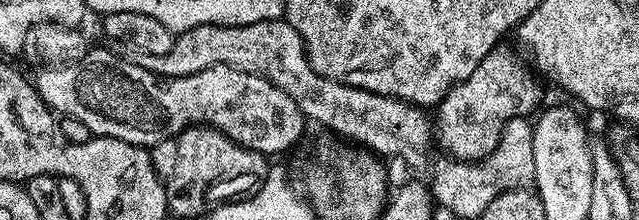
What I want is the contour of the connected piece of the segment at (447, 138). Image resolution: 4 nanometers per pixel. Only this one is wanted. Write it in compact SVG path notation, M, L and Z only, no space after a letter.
M494 49L487 57L483 57L475 73L471 73L471 77L467 77L459 85L452 87L435 108L435 114L437 114L437 119L435 115L436 146L438 143L445 150L442 152L448 153L454 159L476 161L489 155L499 143L499 137L507 121L529 117L529 114L532 116L542 106L541 87L537 84L538 76L528 66L525 68L511 52L501 50Z

